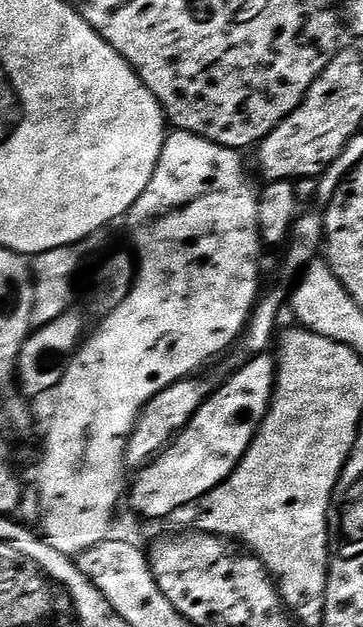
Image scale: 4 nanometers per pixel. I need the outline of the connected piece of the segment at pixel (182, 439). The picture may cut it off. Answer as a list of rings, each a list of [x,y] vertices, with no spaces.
[[[263,354],[233,369],[227,384],[219,383],[211,396],[196,410],[188,426],[179,432],[149,464],[137,469],[128,500],[146,520],[162,520],[181,508],[197,505],[198,499],[224,482],[244,458],[248,446],[270,409],[274,393],[273,355]]]

